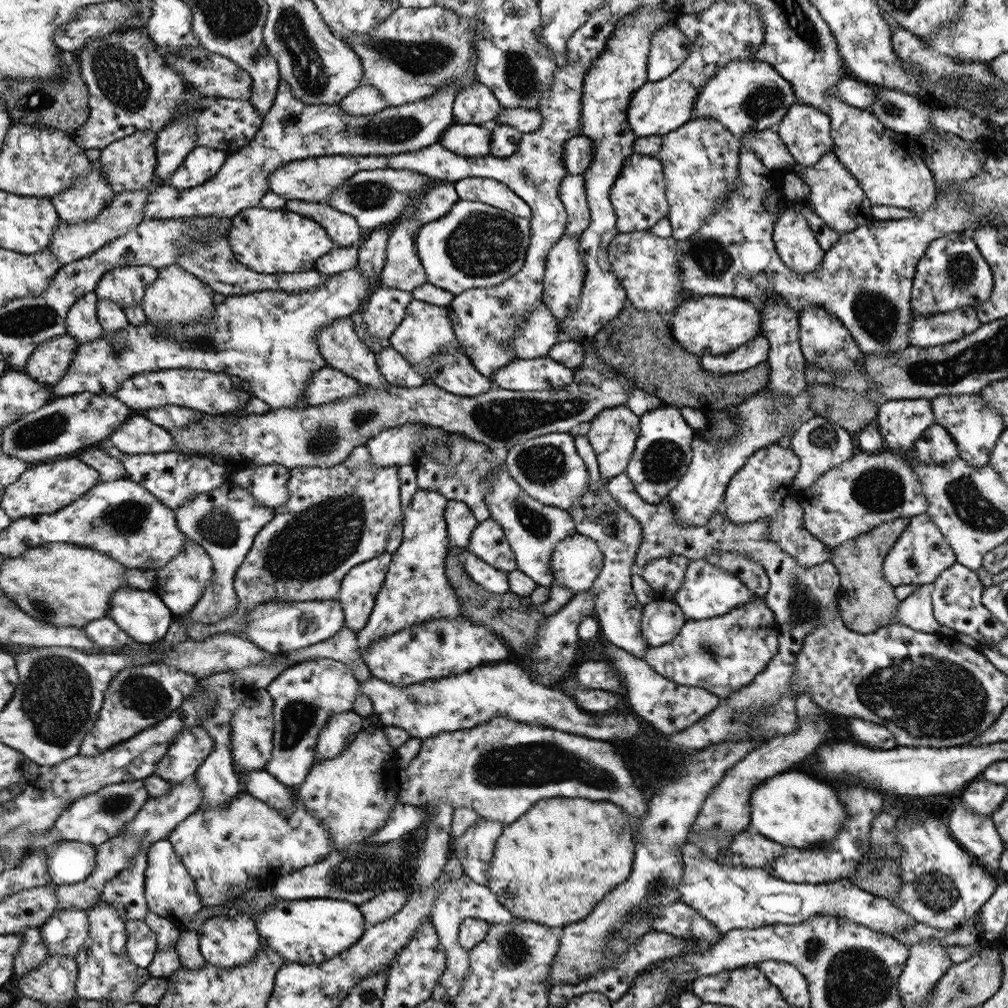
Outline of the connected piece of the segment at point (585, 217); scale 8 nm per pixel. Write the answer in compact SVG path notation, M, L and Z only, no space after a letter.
M583 174L566 175L558 187L558 198L562 201L567 214L563 236L580 235L590 224L591 212L585 195Z

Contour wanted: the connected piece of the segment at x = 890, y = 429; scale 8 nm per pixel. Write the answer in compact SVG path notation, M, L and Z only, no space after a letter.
M931 399L884 400L878 411L877 427L886 451L904 455L919 436L935 422Z

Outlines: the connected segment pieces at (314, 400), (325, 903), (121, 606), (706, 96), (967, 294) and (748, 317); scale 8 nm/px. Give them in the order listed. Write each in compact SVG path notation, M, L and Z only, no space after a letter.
M326 366L314 373L305 391L308 405L323 405L339 399L349 399L361 392L361 385L340 369Z
M278 897L252 919L256 921L263 946L276 949L286 963L298 964L320 964L348 951L362 939L368 926L359 905L331 898L284 900Z
M127 585L126 588L118 590L112 598L114 598L114 608L110 608L110 618L117 621L117 624L125 629L135 642L157 643L168 634L175 614L160 596L152 594L152 590L134 590Z
M748 58L729 62L707 80L697 94L691 119L704 116L713 118L721 122L741 142L748 132L760 132L768 128L777 132L780 121L794 103L792 85L771 64Z
M950 233L934 240L916 266L910 305L913 316L926 317L954 309L975 307L990 299L993 273L978 251L978 244L966 233Z
M689 295L688 298L674 312L671 330L673 337L698 357L728 354L761 334L761 314L746 299L718 295Z

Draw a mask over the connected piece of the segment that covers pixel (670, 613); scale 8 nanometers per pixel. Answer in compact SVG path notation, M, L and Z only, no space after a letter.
M655 599L644 605L641 633L649 647L659 647L670 642L686 621L686 615L674 601Z

